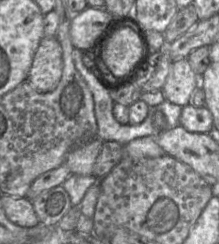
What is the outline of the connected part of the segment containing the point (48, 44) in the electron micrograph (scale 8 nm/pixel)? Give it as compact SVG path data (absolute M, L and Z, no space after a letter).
M43 37L34 54L27 80L38 92L50 92L63 71L62 49L56 37Z

